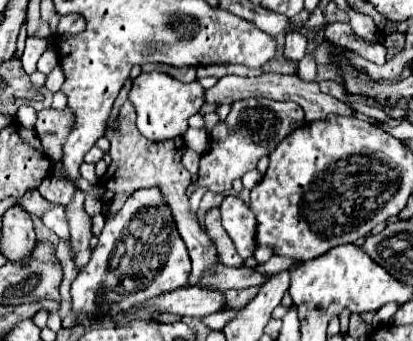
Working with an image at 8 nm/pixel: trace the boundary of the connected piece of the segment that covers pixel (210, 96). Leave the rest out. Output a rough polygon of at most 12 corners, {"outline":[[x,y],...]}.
{"outline":[[225,75],[205,103],[267,97],[295,101],[305,119],[355,117],[347,103],[297,75]]}

